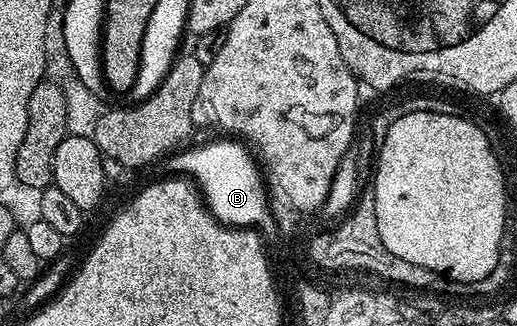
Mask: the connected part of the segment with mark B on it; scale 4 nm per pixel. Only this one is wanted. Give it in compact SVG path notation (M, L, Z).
M229 137L218 139L221 139L218 143L205 143L202 147L186 146L170 154L163 163L169 170L166 172L192 180L199 188L199 194L209 212L226 227L252 229L262 237L273 234L276 236L279 228L273 216L273 209L270 206L271 195L267 190L267 183L258 160L244 142L234 141Z

